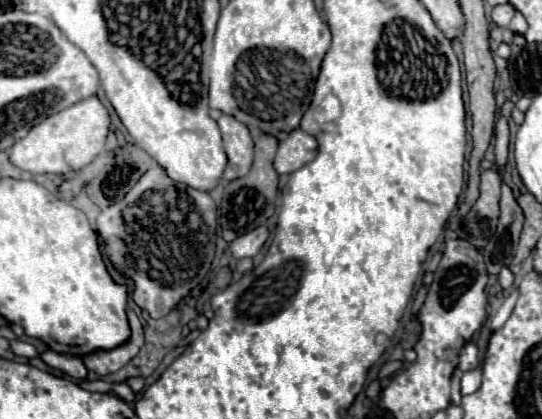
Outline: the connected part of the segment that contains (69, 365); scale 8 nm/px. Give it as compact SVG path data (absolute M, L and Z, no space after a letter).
M46 350L44 354L40 354L40 358L42 358L48 366L52 366L52 368L56 368L56 370L60 370L60 372L76 378L76 380L86 378L86 372L88 372L88 370L86 370L86 366L84 366L84 362L82 362L80 356L56 354L54 350Z

